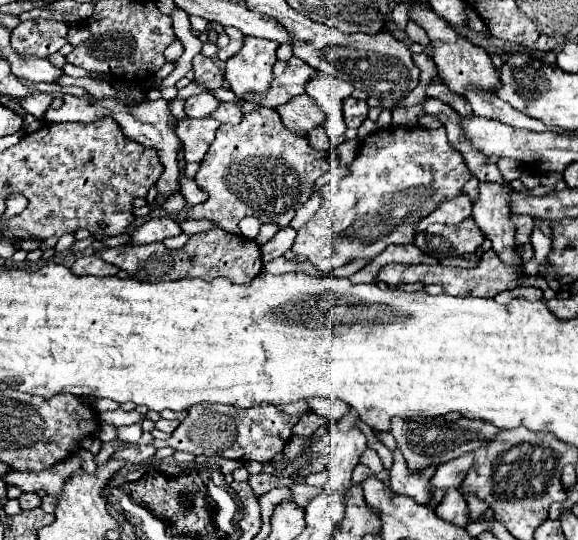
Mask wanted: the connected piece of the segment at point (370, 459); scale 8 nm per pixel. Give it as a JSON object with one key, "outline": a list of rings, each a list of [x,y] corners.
{"outline":[[[367,448],[365,452],[363,452],[361,462],[363,462],[365,466],[369,466],[373,474],[377,474],[377,472],[381,472],[381,470],[383,470],[383,464],[381,464],[381,460],[379,460],[377,452],[375,452],[375,450],[371,450],[371,448]]]}

